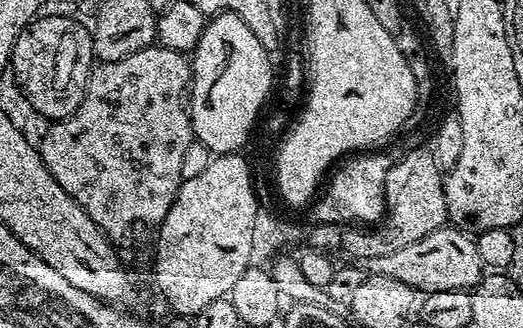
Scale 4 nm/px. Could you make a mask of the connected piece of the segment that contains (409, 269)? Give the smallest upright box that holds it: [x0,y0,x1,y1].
[365,226,485,294]

